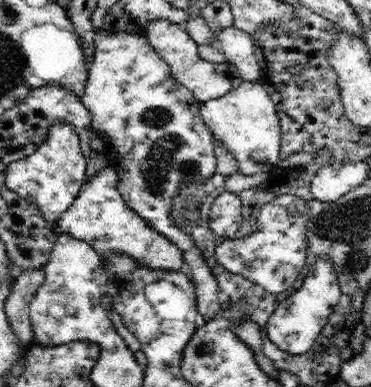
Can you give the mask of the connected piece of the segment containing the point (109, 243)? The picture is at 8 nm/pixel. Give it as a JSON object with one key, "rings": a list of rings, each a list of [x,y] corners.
{"rings":[[[107,166],[99,170],[87,181],[79,197],[58,220],[57,228],[60,233],[71,234],[71,236],[87,242],[95,249],[103,264],[114,254],[124,254],[131,260],[135,260],[139,266],[149,269],[165,271],[185,269],[183,253],[173,244],[172,240],[148,227],[139,214],[125,204],[118,191],[117,172],[112,167]]]}

